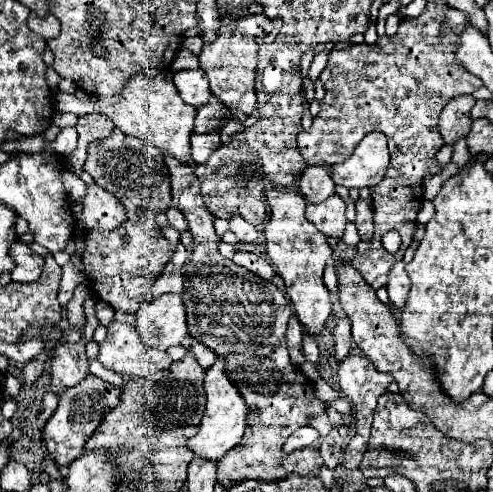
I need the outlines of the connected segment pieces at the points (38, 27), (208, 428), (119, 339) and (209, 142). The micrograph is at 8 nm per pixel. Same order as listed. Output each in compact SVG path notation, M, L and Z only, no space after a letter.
M31 12L29 20L27 20L27 26L29 26L29 30L33 30L35 34L39 34L45 40L59 36L59 30L61 30L61 24L53 14L47 14L45 18L39 18L35 12Z
M217 358L211 370L205 372L205 392L207 392L207 406L205 414L199 424L197 436L193 436L187 446L207 460L221 460L227 450L237 446L243 438L243 432L247 428L247 404L243 402L243 396L239 394L237 386L227 378L227 370L223 370L223 358Z
M113 320L107 326L107 338L99 344L99 362L119 374L145 378L169 368L173 360L167 352L143 346L135 326Z
M191 134L191 156L195 164L203 164L211 152L213 146L219 146L219 134Z

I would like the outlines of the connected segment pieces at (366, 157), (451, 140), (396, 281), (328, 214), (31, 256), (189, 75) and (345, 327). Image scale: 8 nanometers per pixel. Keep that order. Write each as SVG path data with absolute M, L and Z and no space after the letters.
M381 132L367 134L359 146L341 162L333 166L333 180L345 188L371 188L377 186L389 166L387 138Z
M462 95L450 100L439 116L439 132L445 144L455 144L459 138L467 136L471 128L471 108L476 99L472 95Z
M395 262L395 266L389 272L389 282L387 282L387 290L389 290L389 300L395 308L403 308L407 294L409 294L409 278L405 272L405 262Z
M333 194L331 198L327 198L321 204L307 204L307 220L311 220L321 232L333 236L333 238L341 238L345 232L345 208L347 204Z
M17 240L9 248L9 256L15 262L15 270L11 272L11 278L15 282L35 282L41 276L43 258L39 254L35 254L27 244Z
M177 70L175 86L177 86L181 98L195 108L207 104L209 96L211 96L209 80L203 70Z
M339 318L333 328L333 340L335 340L335 356L343 360L349 354L351 348L351 324L349 318Z

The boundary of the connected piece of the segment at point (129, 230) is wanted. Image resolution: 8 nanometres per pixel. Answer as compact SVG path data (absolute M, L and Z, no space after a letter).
M115 128L111 136L89 144L83 168L101 188L115 194L127 212L123 226L115 230L87 230L83 234L87 282L91 290L115 310L137 312L141 302L151 298L149 290L153 282L175 252L161 234L161 228L155 224L157 214L171 206L171 182L169 170L163 162L163 152L149 142L127 136Z

